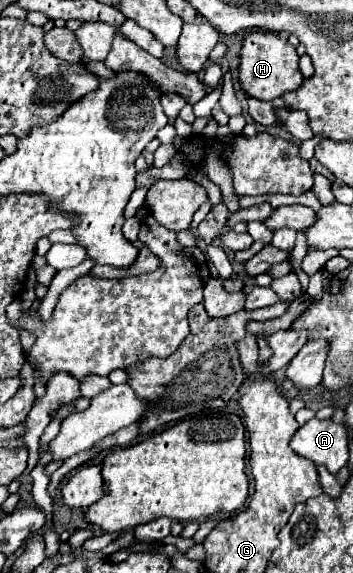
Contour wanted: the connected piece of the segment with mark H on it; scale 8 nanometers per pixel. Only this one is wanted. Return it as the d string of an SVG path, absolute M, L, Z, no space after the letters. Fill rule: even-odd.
M251 32L247 34L241 48L241 64L239 64L239 82L241 90L257 100L275 100L285 92L293 92L303 84L303 76L299 72L299 54L289 44L287 36L271 34L271 32Z

